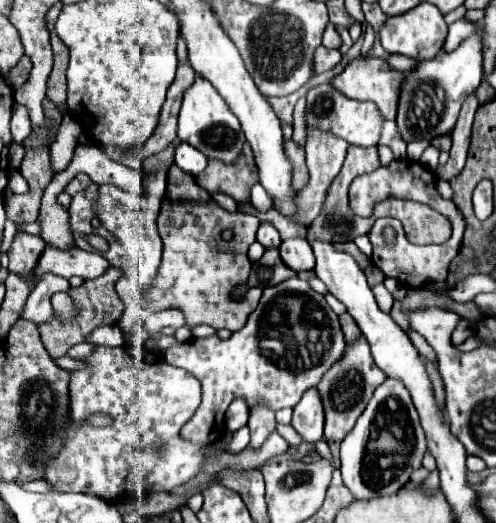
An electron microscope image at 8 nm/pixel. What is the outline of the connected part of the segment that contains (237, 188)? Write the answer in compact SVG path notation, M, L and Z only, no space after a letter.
M245 144L239 160L235 164L219 164L217 160L209 160L209 166L199 172L197 184L205 190L225 192L237 200L237 204L245 204L251 198L251 188L259 182L257 164L251 152L251 146Z

